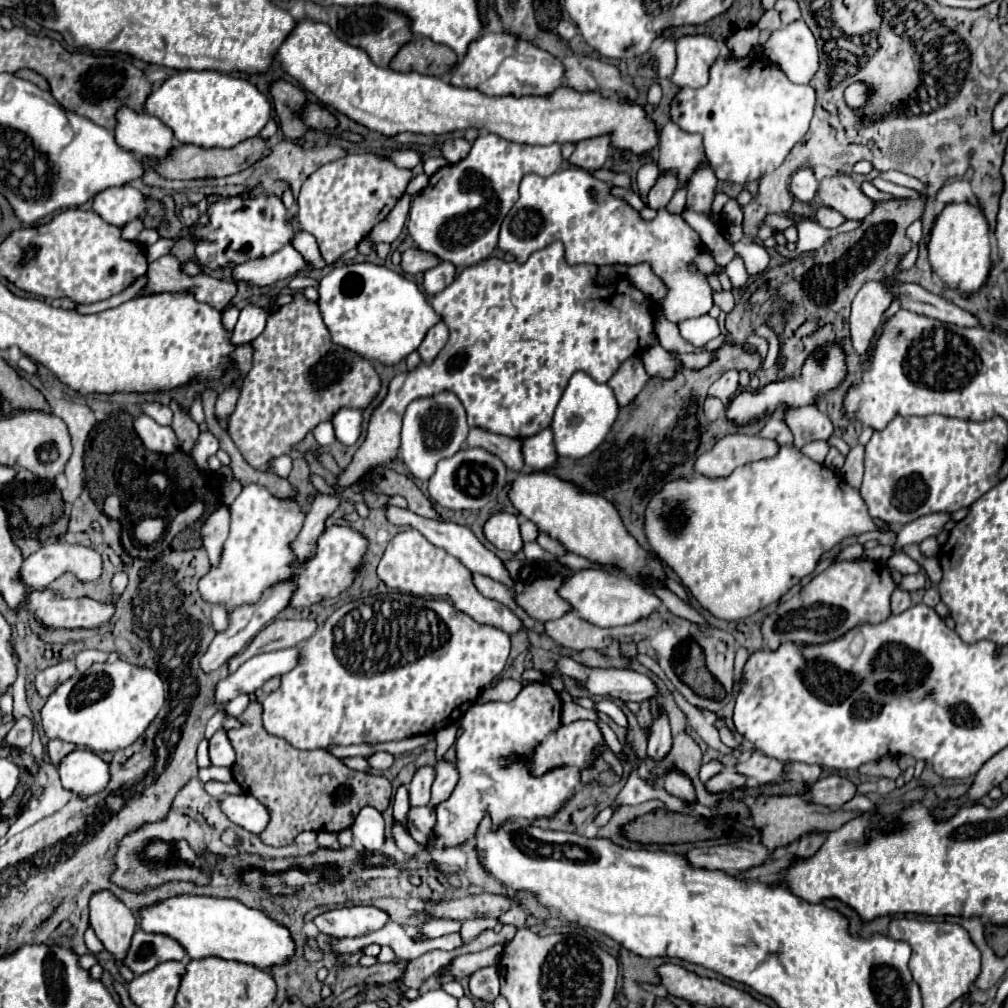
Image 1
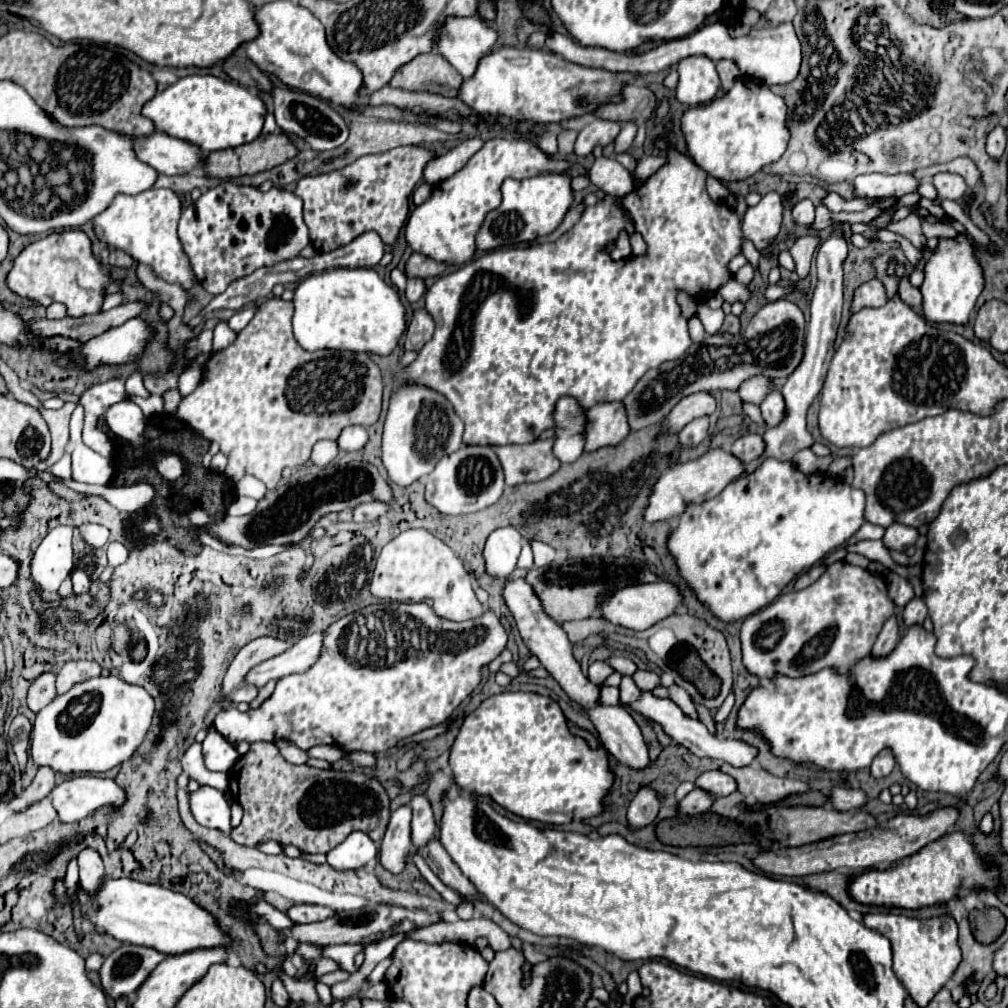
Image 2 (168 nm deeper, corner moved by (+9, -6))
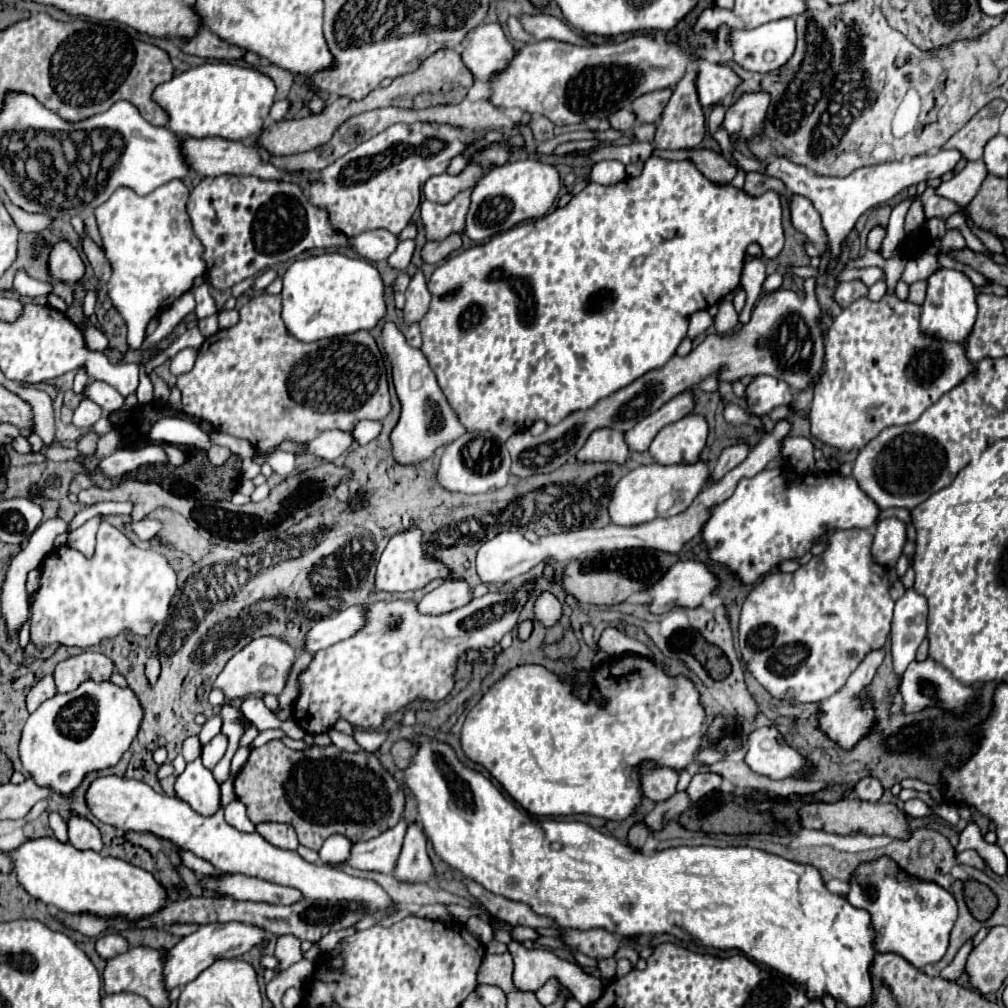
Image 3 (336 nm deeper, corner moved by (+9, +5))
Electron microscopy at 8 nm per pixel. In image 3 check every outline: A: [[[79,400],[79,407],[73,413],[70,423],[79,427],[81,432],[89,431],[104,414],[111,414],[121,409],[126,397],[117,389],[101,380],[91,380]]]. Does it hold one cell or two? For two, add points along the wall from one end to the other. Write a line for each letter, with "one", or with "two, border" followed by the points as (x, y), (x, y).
A: two, border (83, 395), (88, 396), (103, 412)

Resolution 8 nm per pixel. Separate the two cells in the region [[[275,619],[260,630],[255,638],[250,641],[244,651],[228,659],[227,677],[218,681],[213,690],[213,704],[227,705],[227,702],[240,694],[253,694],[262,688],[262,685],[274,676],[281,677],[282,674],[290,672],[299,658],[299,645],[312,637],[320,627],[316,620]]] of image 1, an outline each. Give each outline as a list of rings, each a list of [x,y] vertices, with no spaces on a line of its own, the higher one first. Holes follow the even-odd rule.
[[[275,619],[260,630],[255,638],[250,641],[244,651],[228,659],[227,668],[229,673],[236,671],[245,662],[257,654],[284,650],[285,648],[299,647],[308,640],[320,627],[316,620]]]
[[[299,647],[285,648],[252,656],[236,671],[218,681],[213,690],[213,704],[227,705],[240,694],[253,694],[274,676],[290,672],[299,658]]]

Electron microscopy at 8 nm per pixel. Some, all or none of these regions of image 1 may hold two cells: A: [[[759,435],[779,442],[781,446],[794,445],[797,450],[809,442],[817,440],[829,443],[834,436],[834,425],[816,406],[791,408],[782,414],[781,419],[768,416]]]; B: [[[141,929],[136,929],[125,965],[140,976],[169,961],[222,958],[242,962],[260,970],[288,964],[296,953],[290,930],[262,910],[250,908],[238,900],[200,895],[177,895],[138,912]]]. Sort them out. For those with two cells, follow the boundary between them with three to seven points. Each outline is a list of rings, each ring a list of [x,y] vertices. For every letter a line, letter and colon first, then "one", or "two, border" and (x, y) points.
A: two, border (782, 417), (791, 432), (793, 444)
B: two, border (141, 929), (173, 937), (183, 947), (187, 957)

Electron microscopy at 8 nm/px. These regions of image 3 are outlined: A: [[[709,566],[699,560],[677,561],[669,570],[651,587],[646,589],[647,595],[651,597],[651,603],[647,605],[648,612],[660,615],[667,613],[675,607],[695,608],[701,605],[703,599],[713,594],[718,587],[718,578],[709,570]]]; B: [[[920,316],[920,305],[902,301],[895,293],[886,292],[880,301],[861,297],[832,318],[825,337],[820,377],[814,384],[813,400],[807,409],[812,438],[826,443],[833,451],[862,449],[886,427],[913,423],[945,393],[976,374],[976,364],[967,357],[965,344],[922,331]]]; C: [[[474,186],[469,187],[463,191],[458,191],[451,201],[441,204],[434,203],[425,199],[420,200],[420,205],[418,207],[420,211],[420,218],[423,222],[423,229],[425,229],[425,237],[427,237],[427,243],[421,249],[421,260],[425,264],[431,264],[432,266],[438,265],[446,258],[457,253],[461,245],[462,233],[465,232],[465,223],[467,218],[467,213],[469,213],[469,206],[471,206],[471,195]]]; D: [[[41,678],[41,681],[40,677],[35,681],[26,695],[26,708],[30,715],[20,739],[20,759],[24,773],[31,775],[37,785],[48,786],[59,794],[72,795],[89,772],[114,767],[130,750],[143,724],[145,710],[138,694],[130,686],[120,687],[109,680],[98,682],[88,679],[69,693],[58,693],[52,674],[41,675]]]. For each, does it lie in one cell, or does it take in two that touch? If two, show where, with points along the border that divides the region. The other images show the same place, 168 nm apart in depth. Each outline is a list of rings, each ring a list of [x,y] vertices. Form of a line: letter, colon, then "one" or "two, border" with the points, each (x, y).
A: one
B: one
C: two, border (460, 234), (453, 233), (442, 240), (428, 241)
D: two, border (56, 693), (46, 698), (30, 713)

